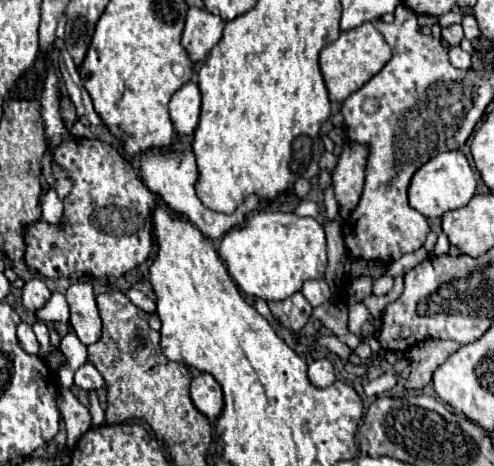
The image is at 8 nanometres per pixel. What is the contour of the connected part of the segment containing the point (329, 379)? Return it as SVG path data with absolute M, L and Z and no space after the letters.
M319 359L319 361L313 361L309 365L309 381L323 389L323 387L329 387L335 383L335 375L333 375L333 365L327 361L327 359Z

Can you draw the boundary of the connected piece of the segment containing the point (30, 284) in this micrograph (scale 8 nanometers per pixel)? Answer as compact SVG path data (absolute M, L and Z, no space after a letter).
M31 279L23 287L23 305L29 311L39 311L49 301L51 291L47 289L43 279Z

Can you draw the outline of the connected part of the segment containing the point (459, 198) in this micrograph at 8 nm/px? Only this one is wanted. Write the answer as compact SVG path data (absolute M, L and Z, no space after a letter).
M447 151L423 163L409 183L409 205L425 217L441 217L447 211L459 209L475 195L477 181L467 157L461 151Z

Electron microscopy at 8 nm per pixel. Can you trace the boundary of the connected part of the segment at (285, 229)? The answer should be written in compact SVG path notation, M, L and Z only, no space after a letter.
M257 213L221 239L219 257L247 295L265 301L287 299L301 291L305 281L325 277L327 247L323 225L313 217L299 217L295 213Z

